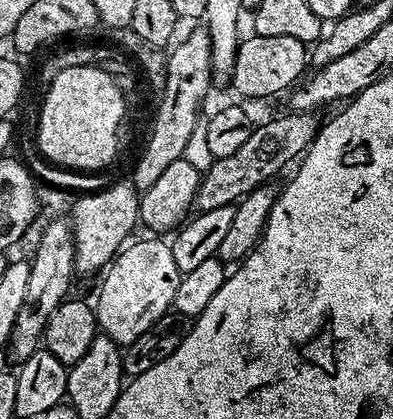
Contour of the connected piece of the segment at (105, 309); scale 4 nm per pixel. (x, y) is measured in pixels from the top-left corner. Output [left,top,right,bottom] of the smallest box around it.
[94,235,182,347]

